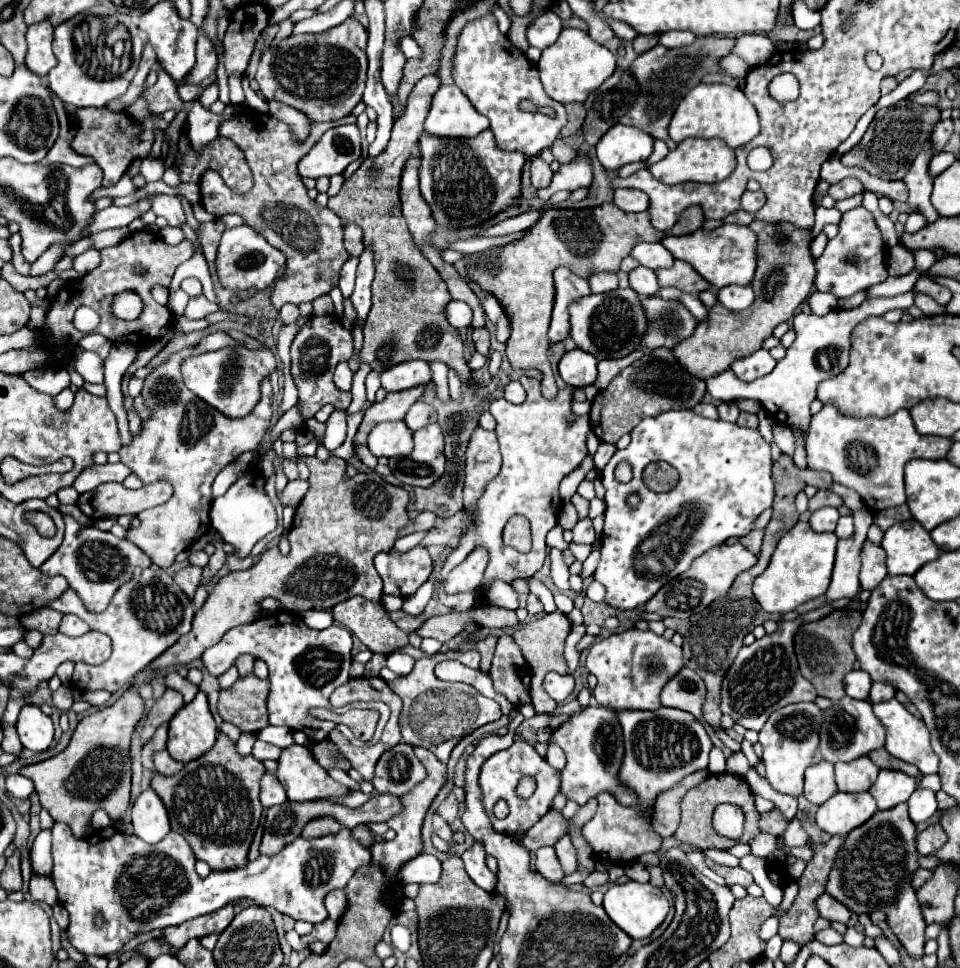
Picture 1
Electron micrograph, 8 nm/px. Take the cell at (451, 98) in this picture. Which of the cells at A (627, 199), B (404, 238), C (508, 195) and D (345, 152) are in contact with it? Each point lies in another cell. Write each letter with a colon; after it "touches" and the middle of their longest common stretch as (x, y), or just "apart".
A: apart
B: touches (430, 106)
C: touches (454, 136)
D: apart

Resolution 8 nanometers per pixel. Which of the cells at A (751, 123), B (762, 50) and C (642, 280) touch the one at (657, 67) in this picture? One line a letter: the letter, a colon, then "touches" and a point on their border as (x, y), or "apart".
A: touches (671, 119)
B: touches (732, 46)
C: apart

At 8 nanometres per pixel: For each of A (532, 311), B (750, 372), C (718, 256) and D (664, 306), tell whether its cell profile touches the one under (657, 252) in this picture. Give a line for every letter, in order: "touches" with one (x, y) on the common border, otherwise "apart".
A: touches (643, 241)
B: apart
C: touches (667, 249)
D: apart

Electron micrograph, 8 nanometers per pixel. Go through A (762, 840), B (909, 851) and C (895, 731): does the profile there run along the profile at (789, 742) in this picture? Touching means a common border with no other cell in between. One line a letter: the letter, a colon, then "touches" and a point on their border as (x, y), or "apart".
A: apart
B: apart
C: apart

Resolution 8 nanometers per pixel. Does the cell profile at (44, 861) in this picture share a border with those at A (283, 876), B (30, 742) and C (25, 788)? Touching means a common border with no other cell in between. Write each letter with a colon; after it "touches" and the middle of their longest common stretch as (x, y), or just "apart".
A: touches (51, 853)
B: apart
C: apart

